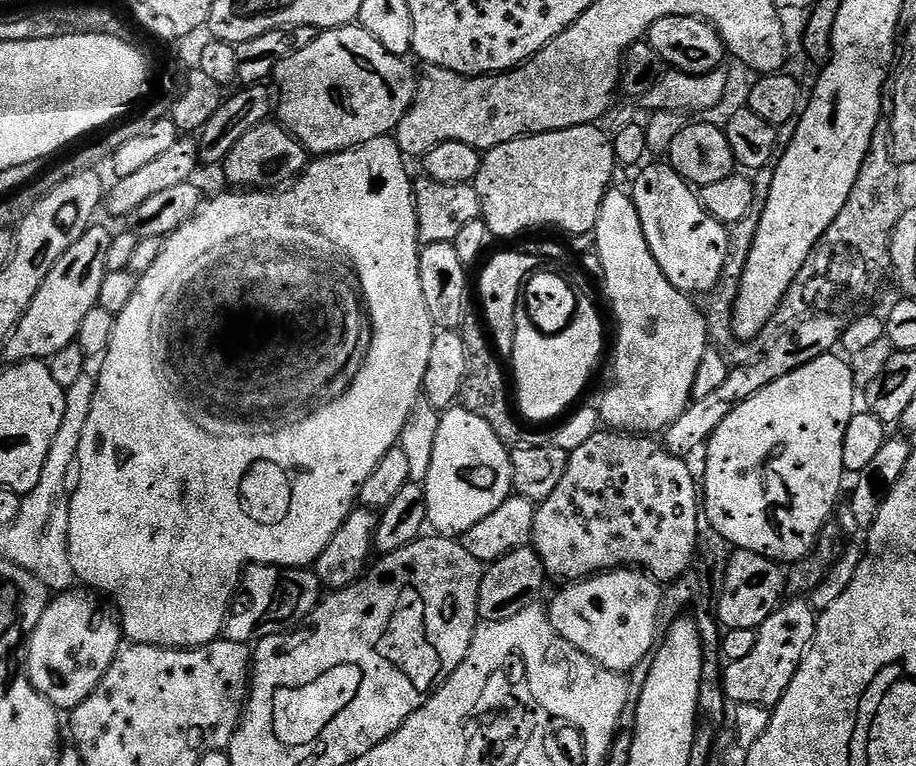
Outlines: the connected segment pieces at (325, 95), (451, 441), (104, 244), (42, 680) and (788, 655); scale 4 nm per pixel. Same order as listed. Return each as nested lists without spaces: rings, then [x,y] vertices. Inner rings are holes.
[[[345,26],[342,28],[329,28],[321,31],[317,40],[312,40],[308,45],[297,47],[296,51],[289,54],[285,60],[279,61],[276,67],[276,80],[280,83],[280,96],[278,92],[278,120],[283,124],[305,148],[312,154],[331,154],[333,152],[344,152],[348,148],[356,148],[360,144],[370,142],[379,136],[386,136],[395,133],[398,122],[402,122],[402,118],[412,108],[412,101],[416,98],[417,77],[412,76],[412,72],[408,69],[408,60],[390,54],[390,50],[386,50],[386,46],[382,46],[382,42],[378,42],[378,38],[374,38],[374,34],[370,34],[366,29],[359,26]]]
[[[453,406],[440,417],[438,438],[434,438],[434,459],[430,462],[430,474],[422,485],[426,494],[426,510],[428,511],[428,524],[433,533],[449,538],[463,537],[470,526],[482,522],[486,514],[494,514],[502,502],[513,495],[512,467],[510,466],[510,448],[501,440],[499,434],[467,406]]]
[[[93,226],[84,231],[82,238],[54,262],[54,270],[46,274],[46,282],[38,286],[38,294],[34,294],[34,302],[30,302],[30,310],[22,314],[22,322],[10,334],[2,356],[8,359],[9,365],[21,364],[24,360],[42,360],[48,362],[59,351],[64,351],[71,344],[77,343],[82,321],[86,314],[94,310],[100,303],[102,294],[102,278],[108,273],[106,254],[110,254],[110,242],[113,233],[104,228]]]
[[[69,590],[53,595],[49,599],[46,610],[38,622],[38,626],[27,643],[26,656],[28,652],[28,664],[26,660],[26,671],[28,681],[30,681],[36,690],[46,697],[57,710],[71,710],[77,708],[94,690],[110,670],[114,658],[118,654],[122,643],[122,628],[118,623],[117,617],[108,612],[100,605],[101,597],[92,590],[80,590],[76,592]]]
[[[792,598],[781,603],[776,612],[755,629],[756,641],[750,655],[731,661],[728,669],[723,669],[725,697],[736,706],[753,704],[769,710],[775,708],[782,694],[786,694],[786,686],[790,686],[806,650],[812,645],[817,619],[818,613],[807,599]]]

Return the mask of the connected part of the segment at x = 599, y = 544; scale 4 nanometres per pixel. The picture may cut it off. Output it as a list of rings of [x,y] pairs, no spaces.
[[[599,430],[593,434],[592,438],[582,443],[582,446],[568,453],[566,474],[562,474],[562,482],[558,482],[554,494],[550,494],[550,498],[546,498],[538,505],[532,531],[531,547],[535,548],[536,553],[540,555],[540,561],[544,564],[545,573],[549,577],[557,576],[558,579],[564,580],[560,582],[575,582],[614,568],[635,566],[641,570],[647,570],[661,582],[671,582],[679,579],[684,571],[693,567],[692,555],[695,554],[696,544],[698,548],[698,541],[701,539],[698,518],[702,515],[702,504],[698,499],[698,480],[697,477],[696,480],[692,477],[692,468],[687,464],[689,461],[685,457],[675,456],[663,443],[655,444],[652,440],[655,439],[644,434]]]

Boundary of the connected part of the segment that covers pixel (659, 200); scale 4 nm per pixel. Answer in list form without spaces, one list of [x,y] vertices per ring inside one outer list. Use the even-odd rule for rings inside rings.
[[[667,163],[641,167],[630,184],[630,195],[636,204],[642,230],[654,254],[654,262],[679,292],[711,293],[720,283],[726,266],[729,229],[717,222],[703,206],[693,185],[684,180]]]

